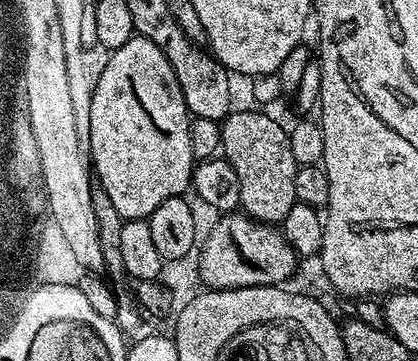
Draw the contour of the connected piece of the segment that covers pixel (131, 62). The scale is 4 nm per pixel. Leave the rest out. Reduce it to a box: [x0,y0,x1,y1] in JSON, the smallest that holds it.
[87,35,195,221]

